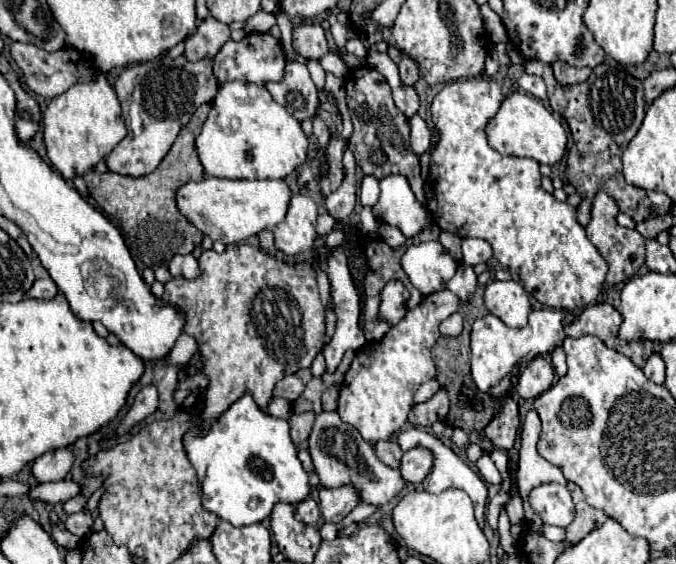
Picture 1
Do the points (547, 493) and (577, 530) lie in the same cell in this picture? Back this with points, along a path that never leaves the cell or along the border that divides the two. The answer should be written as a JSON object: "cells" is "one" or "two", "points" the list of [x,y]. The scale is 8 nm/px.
{"cells":"two","points":[[566,485],[576,508],[575,519],[566,529]]}

